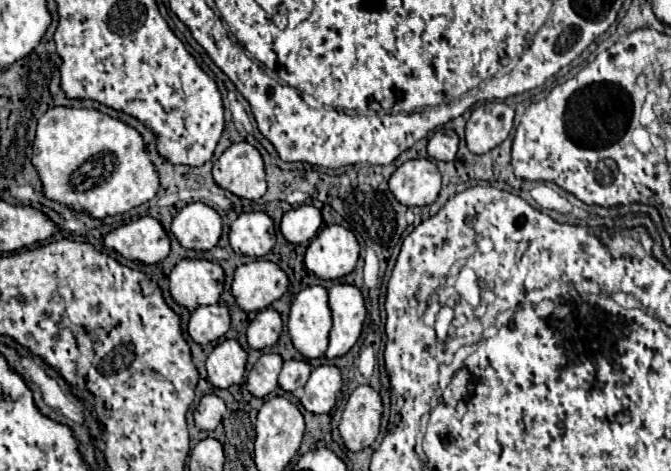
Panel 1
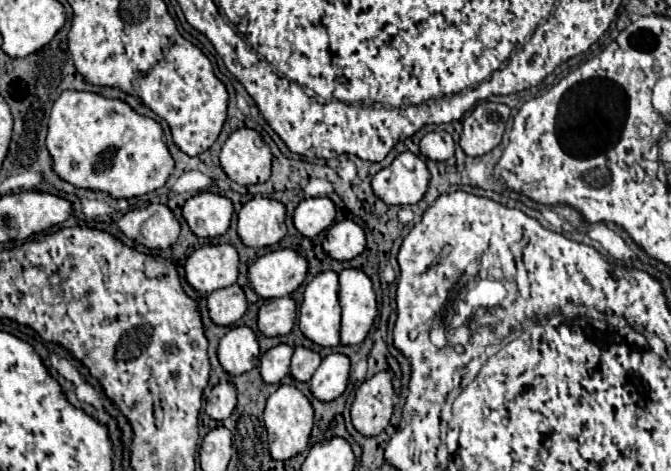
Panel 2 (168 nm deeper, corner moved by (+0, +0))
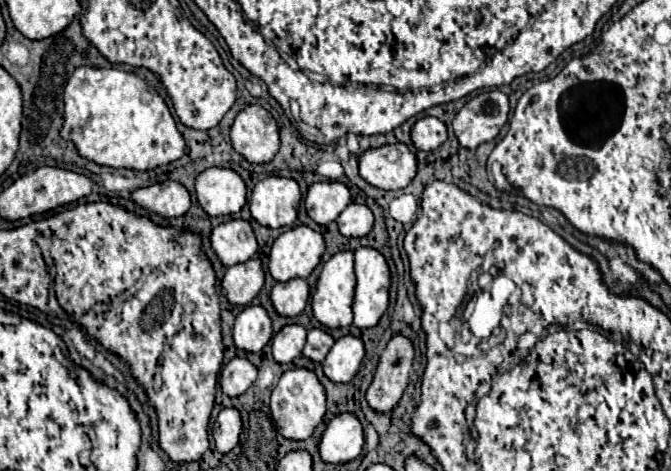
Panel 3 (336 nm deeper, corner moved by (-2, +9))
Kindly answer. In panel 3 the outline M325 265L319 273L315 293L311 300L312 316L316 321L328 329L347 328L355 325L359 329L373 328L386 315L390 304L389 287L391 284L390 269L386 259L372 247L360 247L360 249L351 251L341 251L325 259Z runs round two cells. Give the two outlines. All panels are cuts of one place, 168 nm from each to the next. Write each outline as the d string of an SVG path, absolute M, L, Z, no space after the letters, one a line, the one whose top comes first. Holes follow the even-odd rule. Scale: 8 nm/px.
M372 247L354 251L355 290L352 325L373 328L386 315L390 304L390 269L386 259Z
M341 251L325 259L325 265L319 273L315 293L311 300L312 316L328 329L347 328L353 322L353 297L355 290L354 252Z

